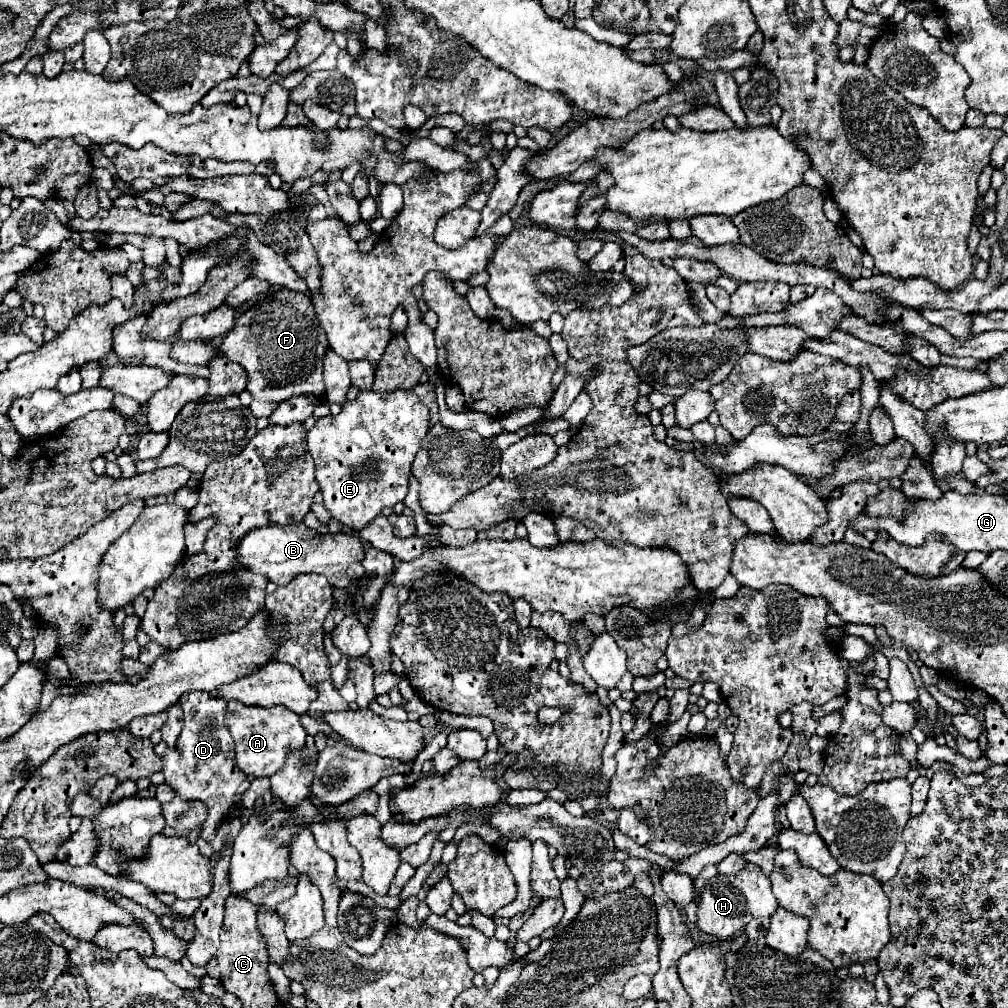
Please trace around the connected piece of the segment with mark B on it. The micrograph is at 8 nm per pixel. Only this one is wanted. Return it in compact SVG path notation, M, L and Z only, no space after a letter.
M291 524L291 526L265 526L255 528L249 532L237 552L243 566L253 570L255 574L267 576L277 586L287 586L295 576L303 572L323 574L333 588L349 588L363 576L361 560L365 556L363 544L355 534L319 534L309 530L305 524Z

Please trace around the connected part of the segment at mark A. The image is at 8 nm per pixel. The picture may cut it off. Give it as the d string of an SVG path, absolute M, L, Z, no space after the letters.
M229 700L225 724L233 736L235 762L239 770L251 776L273 776L279 768L283 768L289 754L301 752L305 748L307 732L299 724L299 716L283 704L271 708L249 708L239 700Z

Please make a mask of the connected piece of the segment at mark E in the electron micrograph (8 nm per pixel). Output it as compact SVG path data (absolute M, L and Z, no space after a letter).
M363 390L353 402L343 404L341 414L317 418L315 426L307 432L307 450L315 462L315 478L319 482L321 494L325 498L325 508L331 518L341 522L345 528L359 532L375 516L379 516L383 508L401 502L409 492L411 464L427 430L429 410L413 392L407 390L395 390L387 394Z

